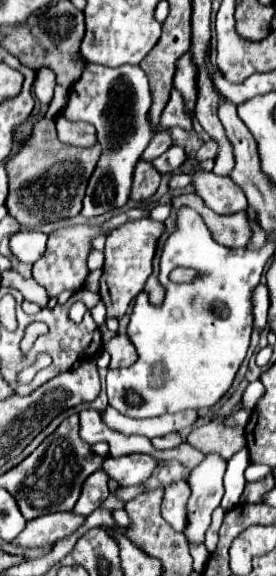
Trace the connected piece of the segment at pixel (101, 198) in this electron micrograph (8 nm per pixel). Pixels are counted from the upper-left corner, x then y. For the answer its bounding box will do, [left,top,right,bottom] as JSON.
[58,63,156,219]

